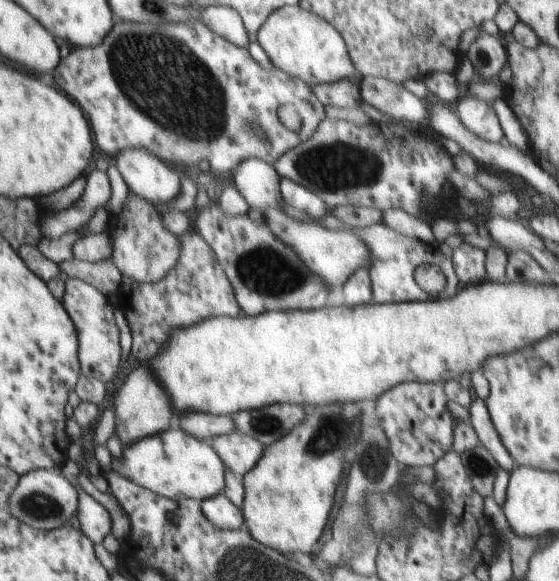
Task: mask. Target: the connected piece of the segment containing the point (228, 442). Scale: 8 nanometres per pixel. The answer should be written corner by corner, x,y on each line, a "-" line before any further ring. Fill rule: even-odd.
240,432
215,436
208,442
220,455
228,471
241,476
255,466
265,449
265,446
255,441
253,437
242,435

